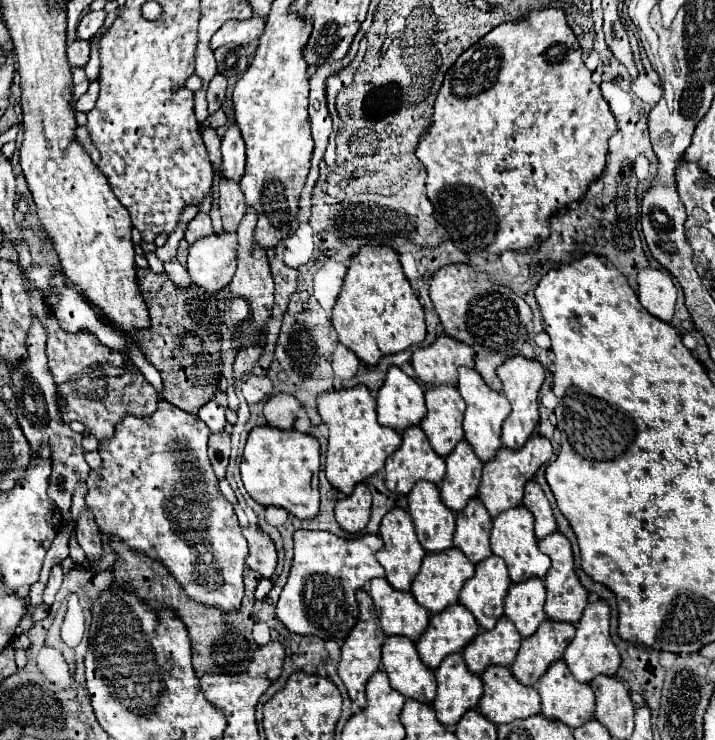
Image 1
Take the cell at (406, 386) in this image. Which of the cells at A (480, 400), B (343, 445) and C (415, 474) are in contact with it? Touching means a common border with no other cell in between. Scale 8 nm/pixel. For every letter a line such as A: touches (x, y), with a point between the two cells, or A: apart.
A: apart
B: touches (379, 422)
C: touches (410, 426)

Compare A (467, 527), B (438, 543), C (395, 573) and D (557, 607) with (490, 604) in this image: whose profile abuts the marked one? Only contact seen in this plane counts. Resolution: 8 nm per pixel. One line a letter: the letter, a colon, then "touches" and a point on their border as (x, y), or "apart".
A: touches (483, 560)
B: apart
C: apart
D: apart

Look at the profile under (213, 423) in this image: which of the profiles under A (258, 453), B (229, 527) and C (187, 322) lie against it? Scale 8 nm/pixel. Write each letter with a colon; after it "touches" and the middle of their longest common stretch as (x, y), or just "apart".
A: apart
B: touches (204, 422)
C: touches (203, 404)

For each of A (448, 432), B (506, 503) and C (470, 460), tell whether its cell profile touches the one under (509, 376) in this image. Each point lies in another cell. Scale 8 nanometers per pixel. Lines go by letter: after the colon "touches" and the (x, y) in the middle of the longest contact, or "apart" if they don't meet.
A: apart
B: touches (519, 448)
C: apart

